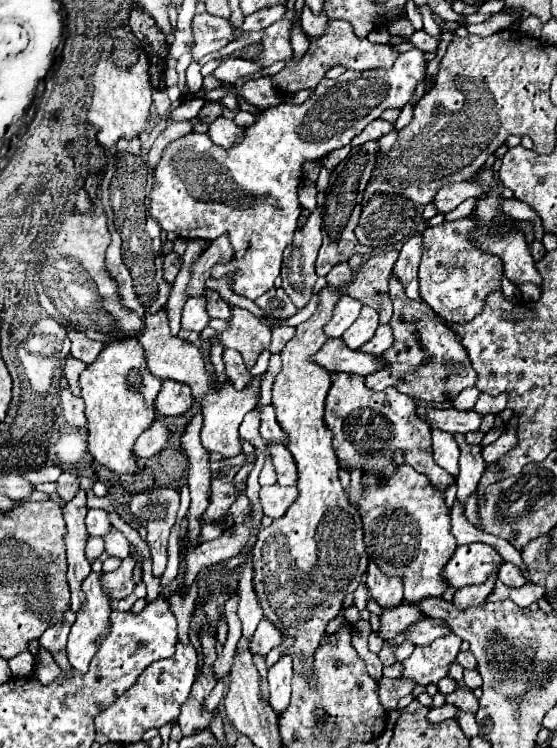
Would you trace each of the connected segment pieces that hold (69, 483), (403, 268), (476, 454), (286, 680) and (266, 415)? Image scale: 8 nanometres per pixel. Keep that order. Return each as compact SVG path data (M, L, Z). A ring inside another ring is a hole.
M62 472L60 478L56 480L56 484L58 484L58 488L56 488L58 496L60 496L64 502L68 502L68 500L72 500L72 496L74 496L76 490L78 490L78 476L74 476L74 474L70 474L70 472Z
M422 234L412 236L412 238L402 246L400 258L396 260L394 270L392 270L394 276L400 280L400 284L404 286L406 296L408 296L408 298L414 298L414 300L420 300L418 284L416 284L416 268L418 268L418 262L420 262L420 236L422 236Z
M454 434L454 440L460 446L460 460L458 460L460 474L456 478L456 486L458 486L456 498L460 504L466 504L466 498L478 488L478 482L480 482L480 476L486 468L486 462L480 456L482 446L468 444L464 434Z
M282 656L272 668L268 668L268 682L270 682L270 704L274 712L280 716L286 712L290 704L290 682L292 682L292 660L288 656Z
M270 404L260 408L260 436L264 440L280 440L284 444L284 432L280 432L280 424Z

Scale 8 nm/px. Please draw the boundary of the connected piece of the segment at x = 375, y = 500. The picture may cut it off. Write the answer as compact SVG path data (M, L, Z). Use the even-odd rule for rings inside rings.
M402 452L394 454L394 464L396 472L386 480L380 480L374 474L362 474L358 512L362 516L368 558L386 576L402 578L404 600L416 604L416 600L428 596L442 596L448 588L442 570L458 542L450 532L450 514L444 502L444 492L434 488L424 474L408 466Z

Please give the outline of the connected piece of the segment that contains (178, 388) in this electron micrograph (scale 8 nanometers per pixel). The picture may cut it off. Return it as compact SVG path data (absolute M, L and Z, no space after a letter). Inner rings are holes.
M162 382L154 408L158 416L180 416L192 406L192 390L180 382Z

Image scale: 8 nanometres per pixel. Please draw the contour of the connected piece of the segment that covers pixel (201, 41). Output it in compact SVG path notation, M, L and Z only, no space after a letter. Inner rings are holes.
M208 12L196 14L192 20L192 34L194 34L194 46L192 46L192 58L198 62L202 56L222 50L228 42L236 38L234 28L228 20L216 18Z

